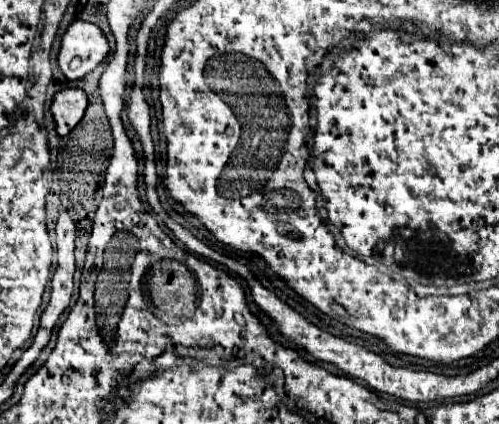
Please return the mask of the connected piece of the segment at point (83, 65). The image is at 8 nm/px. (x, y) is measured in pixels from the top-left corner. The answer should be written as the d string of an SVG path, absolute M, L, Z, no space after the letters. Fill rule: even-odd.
M75 20L59 48L59 68L69 80L79 80L93 72L109 54L109 40L105 32L91 22Z

